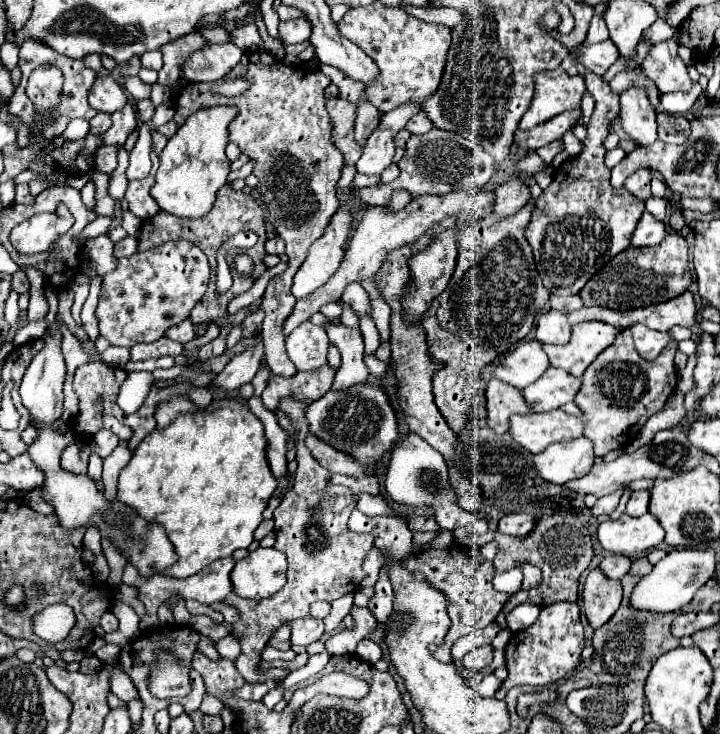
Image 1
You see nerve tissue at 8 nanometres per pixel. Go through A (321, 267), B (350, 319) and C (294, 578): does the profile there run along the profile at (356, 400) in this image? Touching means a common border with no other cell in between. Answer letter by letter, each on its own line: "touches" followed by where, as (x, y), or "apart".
A: apart
B: apart
C: touches (306, 418)

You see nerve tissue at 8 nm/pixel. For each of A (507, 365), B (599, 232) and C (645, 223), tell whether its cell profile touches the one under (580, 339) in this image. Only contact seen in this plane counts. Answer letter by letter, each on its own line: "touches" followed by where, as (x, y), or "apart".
A: touches (546, 354)
B: apart
C: apart

